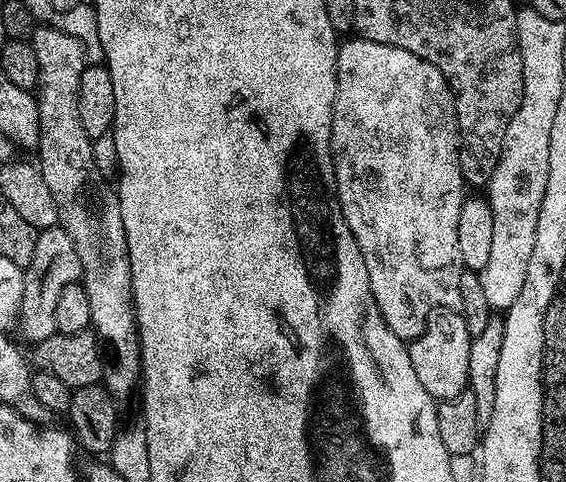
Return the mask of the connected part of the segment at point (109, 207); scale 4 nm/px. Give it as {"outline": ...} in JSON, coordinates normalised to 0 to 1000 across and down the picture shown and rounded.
{"outline":[[[64,54],[53,73],[55,100],[65,110],[69,176],[65,212],[69,218],[69,303],[65,344],[76,363],[87,400],[94,400],[94,425],[104,444],[102,469],[122,483],[143,564],[143,585],[150,616],[157,620],[159,685],[178,714],[186,739],[180,801],[198,830],[224,828],[240,817],[249,795],[253,737],[246,728],[246,676],[239,664],[239,610],[231,598],[231,552],[228,550],[228,508],[221,500],[221,459],[214,459],[214,417],[205,382],[193,373],[191,357],[180,355],[164,326],[164,290],[143,259],[140,232],[140,162],[150,137],[147,98],[133,73],[110,64],[104,56]]]}

